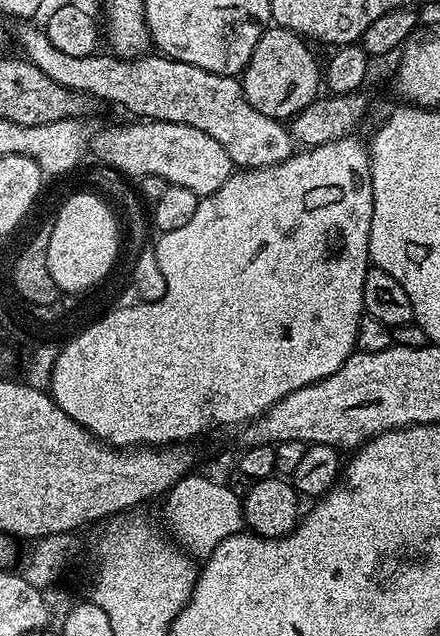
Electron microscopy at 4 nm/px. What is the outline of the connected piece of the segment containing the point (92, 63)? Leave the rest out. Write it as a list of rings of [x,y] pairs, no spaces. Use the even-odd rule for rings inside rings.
[[[21,22],[17,28],[17,40],[21,43],[24,59],[30,60],[51,82],[59,86],[67,86],[67,90],[75,90],[83,94],[91,94],[99,102],[105,100],[109,104],[118,104],[130,112],[130,117],[140,118],[142,121],[162,120],[175,122],[183,126],[195,126],[195,130],[203,130],[215,142],[223,145],[223,150],[231,154],[231,162],[238,169],[266,168],[275,166],[279,162],[292,156],[295,151],[293,135],[282,121],[267,118],[251,102],[247,102],[247,94],[241,89],[241,81],[235,76],[215,74],[211,70],[199,70],[199,66],[191,66],[182,60],[170,60],[160,54],[146,54],[136,58],[122,58],[112,54],[94,54],[83,58],[74,58],[72,54],[63,54],[51,46],[51,38],[47,38],[44,27],[33,25],[33,22]]]

